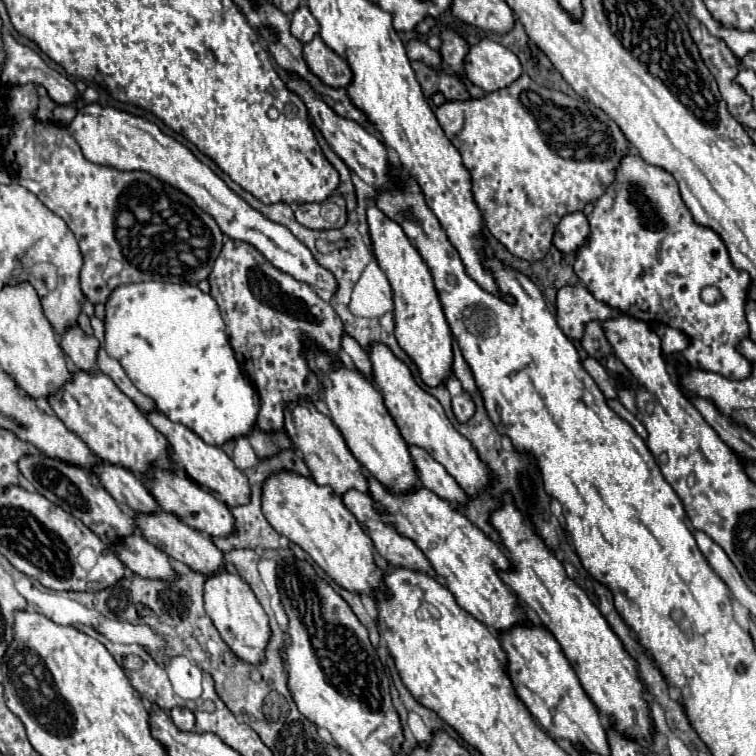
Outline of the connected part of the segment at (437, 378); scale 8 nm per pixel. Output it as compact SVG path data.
M367 199L367 223L369 235L373 241L375 259L391 283L393 289L393 315L395 315L395 337L399 347L415 363L419 377L427 387L445 385L447 371L453 371L453 335L443 315L437 291L433 287L433 277L429 267L421 259L415 245L407 239L403 229L387 219L375 205L373 199Z

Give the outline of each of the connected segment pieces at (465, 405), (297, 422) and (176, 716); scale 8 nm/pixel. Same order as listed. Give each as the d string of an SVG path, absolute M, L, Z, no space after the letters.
M463 393L459 397L453 397L453 413L455 413L455 419L459 423L467 423L473 417L475 405L473 405L469 393Z
M301 401L293 409L285 409L285 431L293 441L295 449L303 453L303 459L311 471L311 477L319 485L329 485L335 495L343 495L349 489L357 489L361 493L369 493L367 477L361 469L361 463L351 455L347 443L343 441L339 429L331 423L331 419L315 409L311 401Z
M185 707L171 709L171 719L173 719L173 723L177 725L179 731L193 731L193 727L195 727L195 717Z

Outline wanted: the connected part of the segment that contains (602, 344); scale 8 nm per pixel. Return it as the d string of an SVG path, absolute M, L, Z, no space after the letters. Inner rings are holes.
M599 321L587 323L585 335L581 339L581 347L585 349L585 353L591 353L589 357L595 357L595 359L603 359L603 357L609 355L611 345L609 345L609 341L605 337L605 331L603 331Z

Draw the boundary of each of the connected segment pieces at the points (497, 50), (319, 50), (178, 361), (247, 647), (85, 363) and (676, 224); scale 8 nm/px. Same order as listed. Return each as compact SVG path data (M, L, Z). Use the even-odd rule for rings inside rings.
M493 39L473 45L465 57L465 73L471 83L483 91L499 91L509 87L523 73L519 57Z
M315 35L313 41L303 45L303 59L311 73L317 75L327 87L347 89L353 81L353 71L349 63L339 57L333 49L329 49L319 35Z
M147 281L117 287L105 307L105 351L121 363L133 385L149 395L167 419L191 427L205 443L217 447L237 437L247 437L255 429L259 397L235 361L223 317L211 295L193 285Z
M227 569L205 581L205 611L217 627L221 639L229 645L229 649L243 659L245 663L263 663L265 647L271 641L269 617L257 601L251 587L239 577L237 571Z
M79 325L71 327L63 337L61 337L61 347L65 355L81 369L81 371L95 371L97 369L97 351L101 343L85 335Z
M627 155L617 169L615 183L601 199L597 199L595 209L587 219L591 225L591 237L589 245L577 251L575 273L595 299L605 301L609 307L619 309L629 317L645 323L663 323L689 335L689 347L683 351L683 357L691 367L715 371L727 379L749 377L751 363L737 351L737 343L749 337L745 301L751 277L747 271L733 267L725 243L715 231L693 221L671 173L645 163L637 155ZM641 205L649 205L649 211L643 211ZM707 285L715 285L721 291L721 301L707 305L701 299L701 289Z

